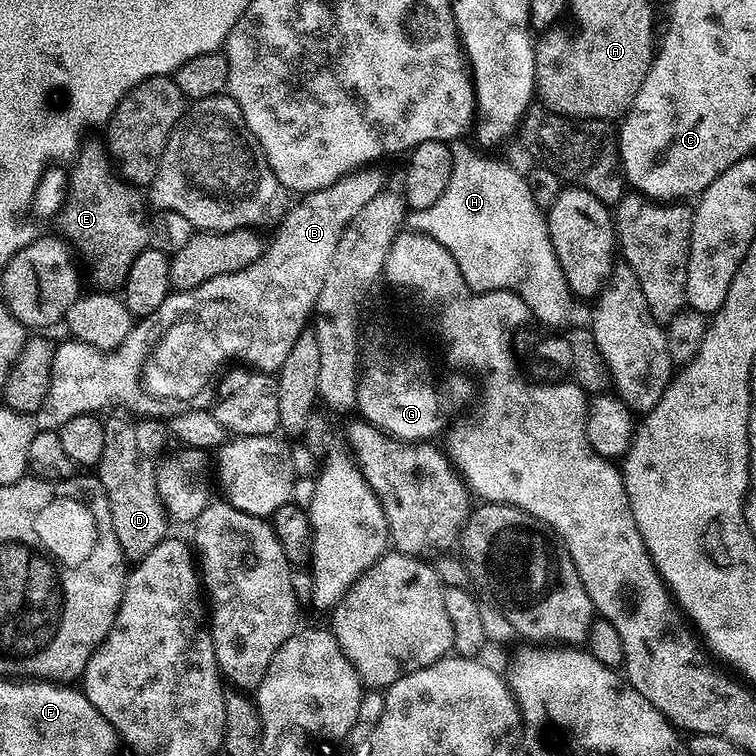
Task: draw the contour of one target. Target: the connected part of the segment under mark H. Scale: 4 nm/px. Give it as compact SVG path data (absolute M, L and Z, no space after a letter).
M456 142L451 145L453 154L453 173L450 180L432 206L420 211L409 211L406 224L410 229L417 228L434 242L442 242L446 250L450 250L455 271L469 284L476 294L511 294L522 298L525 309L536 320L541 320L548 330L567 330L582 328L589 323L590 308L583 299L577 298L566 282L566 274L562 274L562 266L558 266L558 258L554 254L554 246L550 242L548 217L545 209L534 202L530 195L525 173L515 172L508 164L500 160L491 160L480 152L475 152L468 142Z

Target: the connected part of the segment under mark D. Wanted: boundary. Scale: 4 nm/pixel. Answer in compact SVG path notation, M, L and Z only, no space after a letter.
M112 416L104 420L104 429L106 430L104 449L102 458L95 466L94 475L102 482L102 490L108 499L110 514L114 522L114 534L118 538L118 546L122 546L125 561L139 562L146 554L150 554L150 550L154 550L154 546L158 546L169 535L170 517L160 501L156 485L156 468L148 461L148 456L140 445L140 436L136 433L135 426L124 416Z

